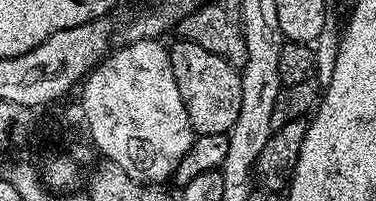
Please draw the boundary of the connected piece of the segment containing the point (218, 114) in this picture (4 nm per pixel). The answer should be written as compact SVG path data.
M179 39L167 46L168 58L174 71L174 79L178 83L178 95L182 95L182 107L186 107L186 115L192 124L192 132L196 135L227 134L238 119L238 110L242 108L242 79L240 70L234 68L226 59L218 59L206 47L198 47L198 43L190 43Z

